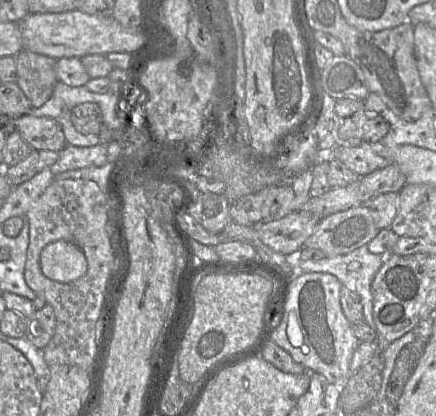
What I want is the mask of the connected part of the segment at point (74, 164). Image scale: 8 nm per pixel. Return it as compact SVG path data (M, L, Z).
M67 144L59 151L57 161L50 167L54 175L88 166L103 166L108 162L107 144L79 147Z

